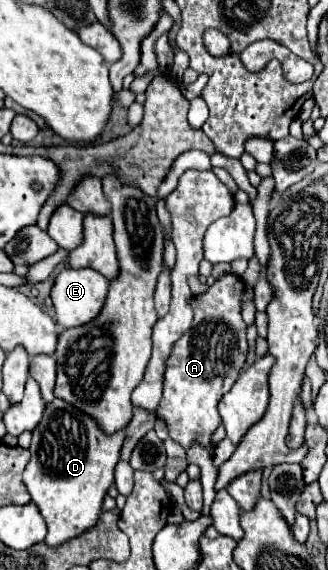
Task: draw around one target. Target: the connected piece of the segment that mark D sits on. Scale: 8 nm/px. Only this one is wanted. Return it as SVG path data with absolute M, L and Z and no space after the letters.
M53 399L45 405L43 419L33 429L33 441L29 447L31 461L25 467L23 483L47 523L47 545L61 545L93 527L101 513L103 497L113 485L113 469L119 461L123 439L125 427L115 433L105 433L91 415L75 409L63 399Z

